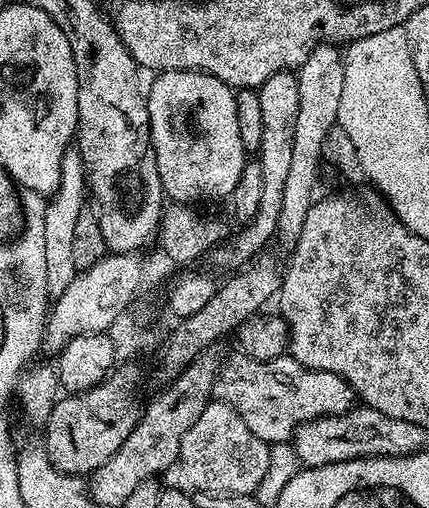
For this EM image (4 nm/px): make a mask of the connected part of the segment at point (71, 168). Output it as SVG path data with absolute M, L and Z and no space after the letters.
M68 152L61 160L61 184L47 202L45 212L45 258L47 260L47 293L52 299L59 298L73 284L77 267L73 258L73 242L77 240L77 220L85 208L83 197L88 197L87 171L78 153Z

